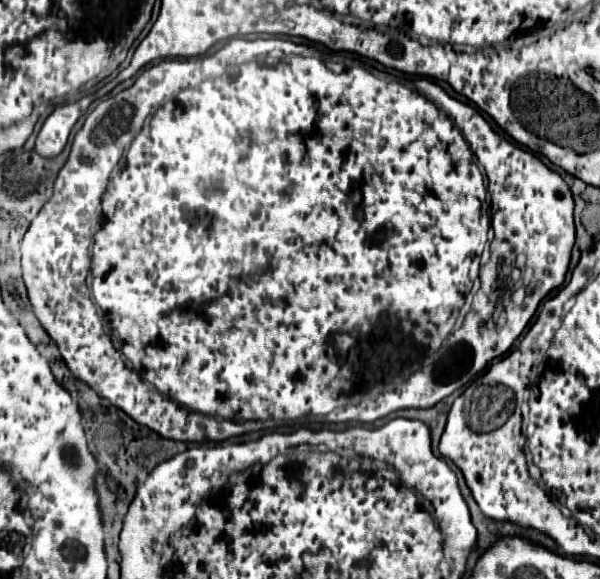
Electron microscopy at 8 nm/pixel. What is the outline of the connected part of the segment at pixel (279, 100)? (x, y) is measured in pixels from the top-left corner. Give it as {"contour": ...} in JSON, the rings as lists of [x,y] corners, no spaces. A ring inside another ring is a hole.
{"contour":[[[265,40],[265,42],[263,42],[263,44],[269,44],[269,46],[265,46],[265,48],[263,48],[263,46],[261,46],[261,56],[253,56],[253,58],[247,58],[247,60],[245,60],[245,58],[241,58],[241,60],[239,60],[239,64],[229,64],[229,60],[231,60],[231,62],[233,62],[233,58],[235,58],[235,54],[223,54],[223,52],[219,52],[219,54],[221,54],[221,56],[217,56],[217,58],[215,58],[215,62],[223,62],[223,64],[227,64],[227,66],[225,66],[225,68],[223,68],[223,74],[219,74],[219,76],[211,76],[211,74],[207,74],[207,64],[201,64],[201,70],[205,70],[205,78],[203,78],[203,80],[201,80],[201,82],[197,82],[197,84],[195,84],[195,86],[193,86],[193,88],[187,88],[187,86],[191,86],[191,84],[193,84],[193,80],[195,80],[195,74],[193,74],[193,68],[191,68],[191,60],[181,60],[181,59],[188,59],[188,58],[185,58],[185,56],[167,56],[167,58],[157,58],[157,60],[151,60],[151,62],[152,62],[152,61],[153,61],[153,62],[154,62],[154,64],[155,64],[155,65],[154,65],[154,66],[151,66],[151,68],[147,68],[147,70],[143,70],[143,72],[141,72],[141,76],[139,76],[139,78],[137,78],[137,80],[135,80],[135,82],[133,82],[133,86],[129,86],[129,88],[125,88],[125,90],[121,90],[121,92],[119,92],[119,94],[115,94],[115,96],[111,96],[111,98],[105,98],[105,100],[101,100],[101,102],[99,102],[99,104],[97,104],[97,106],[95,106],[95,108],[93,108],[93,110],[91,110],[91,112],[89,112],[89,114],[87,114],[87,118],[85,118],[85,124],[83,124],[83,128],[81,128],[81,130],[79,130],[79,132],[77,132],[77,134],[75,134],[75,140],[73,140],[73,146],[71,146],[71,154],[69,154],[69,158],[67,158],[67,162],[65,162],[65,166],[63,166],[63,168],[61,168],[61,170],[59,170],[59,176],[57,176],[57,180],[55,180],[55,192],[53,192],[53,196],[51,196],[51,200],[49,200],[49,202],[47,202],[47,204],[45,204],[45,206],[43,206],[43,208],[41,208],[41,212],[39,212],[39,214],[37,214],[37,218],[35,218],[35,220],[33,220],[33,222],[31,222],[31,226],[29,226],[29,230],[27,230],[27,232],[25,232],[25,238],[23,238],[23,242],[21,242],[21,266],[23,266],[23,280],[25,280],[25,286],[27,286],[27,292],[29,292],[29,300],[31,300],[31,306],[33,306],[33,310],[35,310],[35,316],[37,316],[37,318],[39,318],[39,322],[41,322],[41,324],[43,324],[43,328],[45,328],[45,330],[47,330],[47,332],[49,332],[49,336],[51,336],[51,338],[53,338],[53,340],[55,340],[55,344],[57,344],[57,348],[59,348],[59,352],[61,352],[61,356],[63,356],[63,360],[65,360],[65,364],[67,364],[67,366],[69,366],[69,370],[71,370],[71,372],[73,372],[73,374],[75,374],[75,376],[77,376],[77,378],[79,378],[79,380],[83,380],[83,382],[85,382],[85,384],[89,384],[89,386],[91,386],[91,388],[93,388],[93,390],[95,390],[95,392],[97,392],[97,394],[99,394],[99,396],[103,396],[103,398],[107,398],[107,400],[109,400],[109,402],[111,402],[111,404],[113,404],[113,406],[117,406],[117,408],[121,408],[121,410],[123,410],[123,412],[125,412],[125,414],[129,414],[129,416],[131,416],[131,418],[133,418],[133,420],[137,420],[137,422],[139,422],[139,424],[143,424],[143,426],[147,426],[147,428],[151,428],[151,430],[155,430],[155,432],[157,432],[157,434],[161,434],[161,436],[165,436],[165,438],[171,438],[171,440],[189,440],[189,442],[201,442],[201,440],[205,440],[205,438],[207,438],[207,440],[227,440],[227,438],[231,438],[231,436],[239,436],[239,434],[245,434],[245,432],[251,432],[251,430],[253,430],[253,422],[259,422],[259,420],[295,420],[295,418],[301,418],[301,416],[305,416],[305,414],[311,414],[311,412],[313,412],[313,414],[315,414],[315,416],[329,416],[329,422],[349,422],[349,420],[357,420],[357,422],[375,422],[375,420],[377,420],[377,418],[383,418],[383,416],[387,416],[387,414],[391,414],[391,412],[395,412],[395,410],[403,410],[403,408],[431,408],[431,406],[435,406],[435,404],[437,404],[437,402],[441,402],[441,400],[443,400],[443,398],[445,398],[445,396],[449,396],[449,394],[453,394],[453,392],[455,392],[455,390],[459,390],[459,388],[463,388],[463,386],[465,386],[465,385],[466,385],[466,384],[469,384],[469,382],[471,382],[471,380],[472,380],[472,381],[473,381],[473,380],[474,380],[474,379],[475,379],[475,378],[476,378],[476,377],[477,377],[477,376],[478,376],[478,374],[479,374],[479,373],[481,373],[481,372],[482,372],[482,371],[483,371],[483,370],[485,370],[485,369],[486,369],[486,368],[487,368],[487,366],[489,366],[489,362],[491,362],[491,360],[493,360],[493,358],[497,358],[497,356],[501,356],[501,354],[505,354],[505,352],[507,352],[507,350],[509,350],[509,348],[511,348],[511,344],[513,344],[513,342],[515,342],[515,340],[517,340],[517,338],[519,338],[519,336],[521,336],[521,332],[523,332],[523,330],[525,330],[525,326],[527,326],[527,322],[529,322],[529,320],[531,320],[531,316],[533,316],[533,314],[535,314],[535,310],[537,310],[537,306],[539,306],[539,302],[541,302],[541,300],[543,300],[543,298],[545,298],[545,296],[547,296],[547,294],[549,294],[549,292],[551,292],[551,290],[553,290],[553,288],[557,288],[557,286],[561,286],[561,284],[563,284],[563,282],[565,282],[565,274],[567,274],[567,268],[569,268],[569,258],[571,258],[571,246],[573,246],[573,242],[575,242],[575,234],[573,234],[573,232],[575,232],[575,226],[573,226],[573,196],[571,196],[571,190],[569,190],[569,186],[567,186],[567,184],[565,184],[565,182],[563,182],[563,178],[561,178],[561,176],[559,176],[559,174],[557,174],[557,172],[553,172],[553,170],[549,170],[549,168],[547,168],[547,166],[545,166],[545,164],[543,164],[543,162],[541,162],[541,160],[539,160],[539,158],[537,158],[537,156],[535,156],[535,154],[533,154],[533,152],[529,152],[529,150],[525,150],[525,148],[519,148],[519,146],[515,146],[515,144],[513,144],[513,142],[509,142],[509,140],[505,140],[505,138],[503,138],[503,136],[499,136],[499,134],[497,134],[497,132],[493,132],[493,130],[491,130],[491,128],[489,128],[489,124],[487,124],[487,120],[485,120],[485,118],[481,118],[481,114],[479,114],[479,112],[477,112],[477,110],[475,110],[475,108],[471,108],[471,106],[469,106],[469,104],[463,104],[463,102],[459,102],[459,100],[455,100],[455,98],[451,98],[451,96],[447,96],[447,92],[445,92],[445,90],[443,90],[443,88],[439,88],[439,86],[437,86],[437,84],[433,84],[433,100],[429,100],[429,98],[427,98],[427,96],[425,96],[425,94],[419,94],[419,92],[417,92],[417,90],[409,90],[409,88],[407,88],[407,86],[403,86],[403,84],[401,84],[401,82],[385,82],[385,80],[381,80],[381,78],[377,78],[377,76],[373,76],[373,74],[371,74],[371,72],[367,72],[367,70],[363,70],[363,68],[347,68],[347,66],[343,66],[343,64],[337,64],[337,62],[331,62],[331,60],[323,60],[323,58],[319,58],[319,56],[311,56],[311,50],[309,50],[309,48],[303,48],[303,46],[295,46],[295,44],[293,44],[293,42],[287,42],[287,40]],[[257,104],[263,104],[263,106],[265,106],[265,104],[267,104],[267,116],[261,116],[261,114],[259,114],[259,116],[257,116],[257,112],[255,112],[255,114],[251,114],[251,112],[253,112],[253,106],[257,106]],[[478,161],[479,161],[479,162],[481,162],[481,166],[483,166],[483,168],[485,168],[485,174],[487,174],[487,180],[489,180],[489,184],[487,184],[487,190],[489,190],[489,195],[490,195],[490,197],[491,197],[491,209],[490,209],[490,211],[491,211],[491,220],[489,220],[489,214],[487,214],[487,196],[485,196],[485,186],[483,186],[483,176],[481,176],[481,170],[479,170],[479,166],[477,166],[477,163],[478,163],[478,164],[479,164],[479,165],[480,165],[480,163],[479,163],[479,162],[478,162]],[[413,180],[415,180],[415,184],[417,184],[417,204],[413,204],[413,200],[409,200],[409,196],[413,196],[413,192],[409,192],[409,188],[413,188]],[[401,184],[405,184],[405,192],[397,192],[397,188],[401,188]],[[91,232],[95,232],[95,234],[93,234],[93,254],[91,254],[91,290],[89,290],[89,286],[87,286],[87,276],[89,276],[89,246],[91,246]],[[519,252],[521,252],[521,254],[525,254],[525,256],[527,256],[527,264],[529,264],[529,266],[531,266],[531,268],[533,268],[533,282],[531,282],[531,286],[533,286],[533,288],[531,288],[531,292],[529,292],[529,294],[527,294],[527,296],[525,296],[525,302],[523,302],[523,304],[521,304],[521,308],[513,308],[513,310],[503,310],[503,312],[505,312],[505,318],[501,318],[501,310],[499,310],[499,308],[501,308],[501,306],[505,306],[505,302],[501,302],[501,296],[499,296],[499,294],[501,294],[501,292],[507,292],[507,282],[509,282],[509,274],[511,274],[511,270],[513,270],[513,266],[515,266],[515,256],[517,256],[517,254],[519,254]],[[479,260],[489,260],[489,264],[485,264],[485,266],[483,266],[483,268],[481,268],[481,282],[480,282],[480,279],[479,279],[479,278],[477,278],[477,276],[479,276]],[[469,290],[471,290],[471,292],[470,292],[470,296],[473,296],[473,295],[474,295],[474,294],[475,294],[475,293],[476,293],[476,292],[477,292],[477,294],[475,294],[475,296],[473,296],[473,304],[471,304],[471,310],[469,310],[469,309],[468,309],[468,308],[467,308],[467,307],[463,307],[463,308],[461,308],[461,306],[463,306],[463,304],[465,304],[465,296],[467,296],[467,294],[469,294]],[[433,336],[435,336],[435,338],[441,338],[441,342],[443,342],[443,340],[445,340],[445,344],[443,344],[443,346],[441,346],[441,356],[437,356],[437,358],[439,358],[439,360],[437,360],[437,364],[433,364],[433,366],[423,366],[423,368],[421,368],[421,362],[423,362],[423,356],[425,356],[425,354],[427,354],[427,350],[429,350],[429,348],[431,348],[431,342],[433,342]],[[389,384],[391,384],[391,388],[395,388],[395,386],[397,386],[397,384],[401,384],[401,386],[399,386],[399,388],[395,388],[395,390],[389,390],[389,392],[383,392],[383,394],[379,394],[379,396],[375,396],[375,398],[371,398],[371,400],[365,400],[365,396],[373,396],[373,394],[371,394],[371,392],[373,392],[373,386],[375,386],[375,388],[377,388],[377,392],[381,392],[381,390],[385,390],[385,388],[387,388],[387,386],[389,386]],[[353,394],[359,394],[359,396],[361,396],[361,402],[359,402],[359,404],[353,404],[353,408],[343,408],[343,406],[347,406],[347,404],[351,404],[351,396],[353,396]]]}

